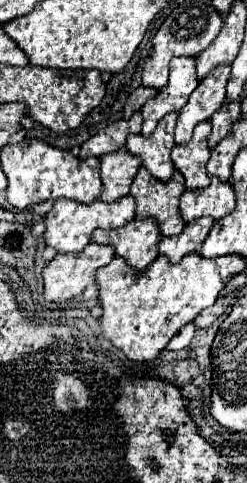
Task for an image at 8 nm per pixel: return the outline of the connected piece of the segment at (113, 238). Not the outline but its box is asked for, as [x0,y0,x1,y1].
[92,219,162,269]

